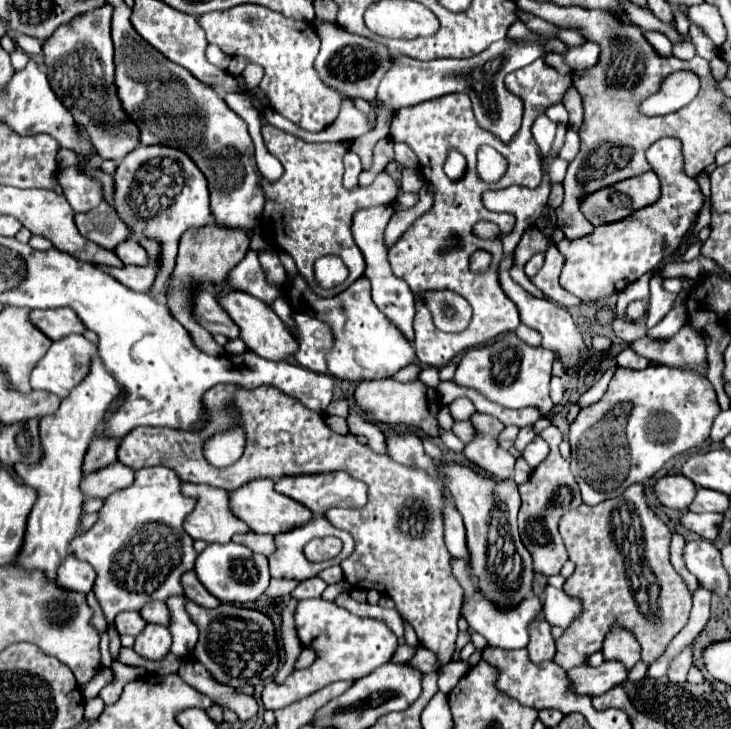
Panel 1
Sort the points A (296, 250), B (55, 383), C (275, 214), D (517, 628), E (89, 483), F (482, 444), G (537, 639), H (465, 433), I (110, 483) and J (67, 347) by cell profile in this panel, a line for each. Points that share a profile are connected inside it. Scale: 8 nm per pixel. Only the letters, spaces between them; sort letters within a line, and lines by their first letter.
A C
B J
D
E I
F
G
H

